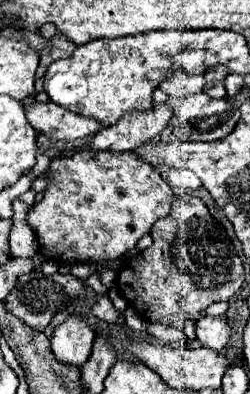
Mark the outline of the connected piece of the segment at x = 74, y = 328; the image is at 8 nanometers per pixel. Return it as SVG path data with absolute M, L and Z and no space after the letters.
M70 315L64 323L60 323L54 329L54 335L50 339L52 351L54 351L56 359L68 361L68 363L80 367L92 351L94 337L96 335L84 317Z

